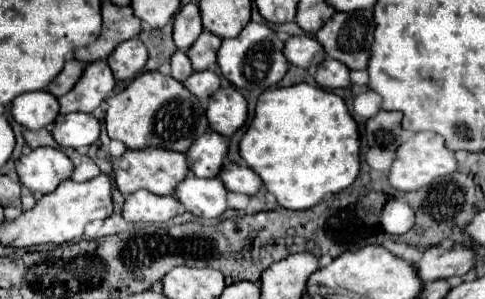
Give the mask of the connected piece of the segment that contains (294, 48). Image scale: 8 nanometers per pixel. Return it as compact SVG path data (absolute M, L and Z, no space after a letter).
M291 36L285 42L285 58L293 66L311 68L311 66L319 66L319 62L323 62L327 58L327 54L323 54L323 46L319 46L319 42L315 38Z

